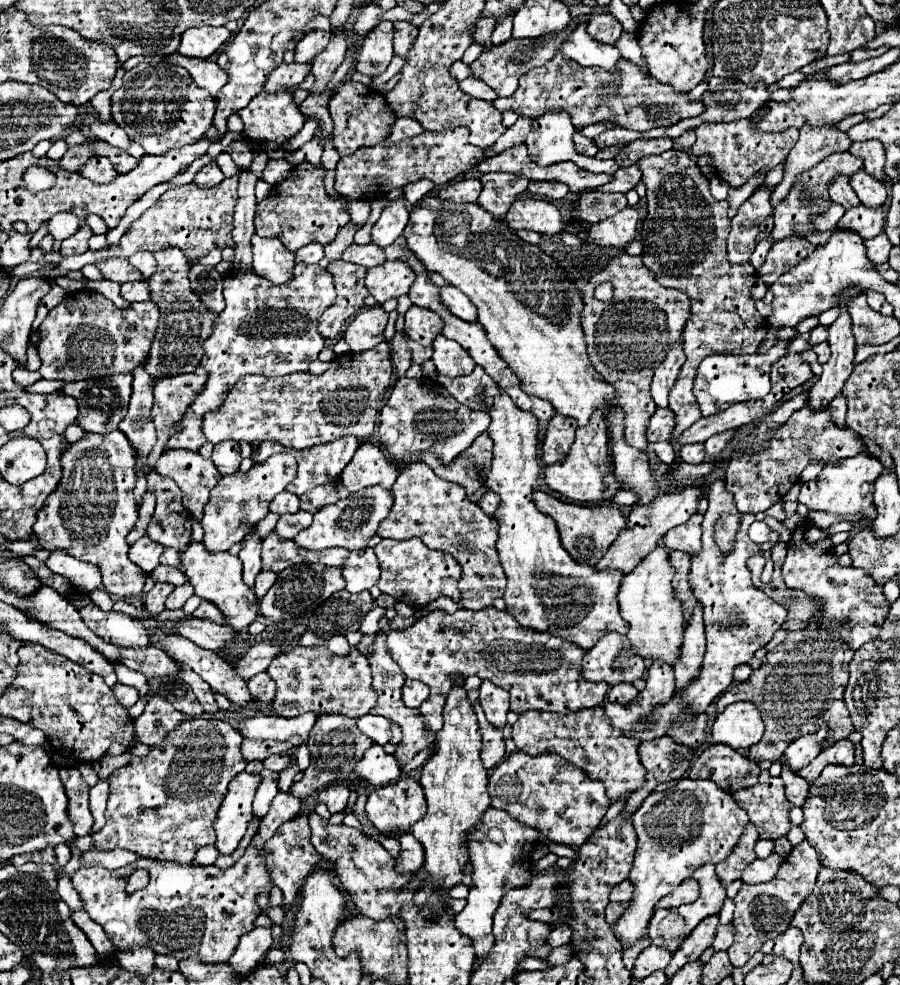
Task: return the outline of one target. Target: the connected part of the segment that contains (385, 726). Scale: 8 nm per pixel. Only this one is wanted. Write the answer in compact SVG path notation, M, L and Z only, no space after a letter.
M364 714L364 716L356 718L356 724L368 738L372 738L380 746L390 740L390 720L384 716Z

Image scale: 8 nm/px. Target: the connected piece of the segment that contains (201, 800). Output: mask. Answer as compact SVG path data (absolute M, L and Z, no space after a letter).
M198 716L182 722L172 730L164 742L156 744L148 756L134 756L128 766L118 768L110 774L110 796L106 808L106 824L102 830L92 834L96 850L114 850L124 848L138 856L176 860L188 864L194 860L198 848L216 842L216 814L228 790L232 776L246 768L246 762L240 754L242 734L226 720Z

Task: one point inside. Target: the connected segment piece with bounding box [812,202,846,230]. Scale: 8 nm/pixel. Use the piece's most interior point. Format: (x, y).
(827, 221)

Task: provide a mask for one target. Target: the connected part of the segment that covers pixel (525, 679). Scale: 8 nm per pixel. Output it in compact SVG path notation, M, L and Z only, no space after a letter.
M494 606L478 612L458 608L454 614L432 610L404 630L392 630L383 616L379 620L379 628L380 632L386 632L388 652L406 678L414 678L430 686L430 696L420 706L420 712L432 732L442 728L442 708L448 692L472 674L508 690L510 710L516 714L526 710L568 714L600 706L610 688L600 682L594 684L580 678L580 662L586 654L584 650L556 636L520 628L512 616L496 610Z

